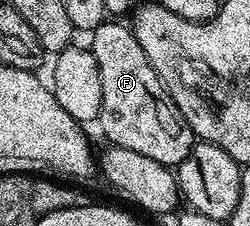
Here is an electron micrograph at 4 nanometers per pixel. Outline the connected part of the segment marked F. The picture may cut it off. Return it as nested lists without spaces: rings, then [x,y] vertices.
[[[105,22],[92,29],[90,50],[98,62],[98,78],[102,78],[102,102],[98,127],[104,131],[109,145],[146,154],[154,162],[178,166],[188,157],[194,133],[186,118],[164,89],[154,66],[146,58],[138,38],[127,23]]]

